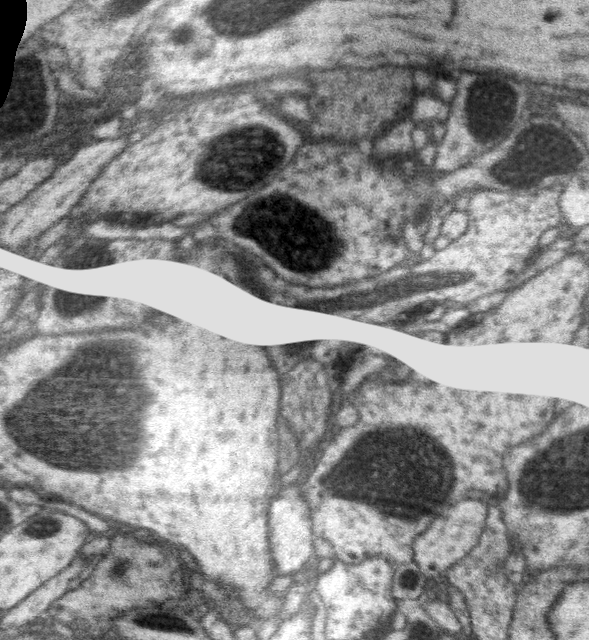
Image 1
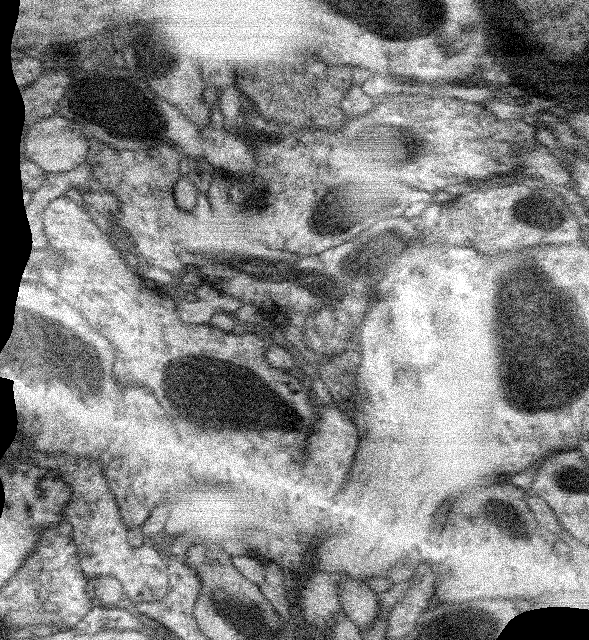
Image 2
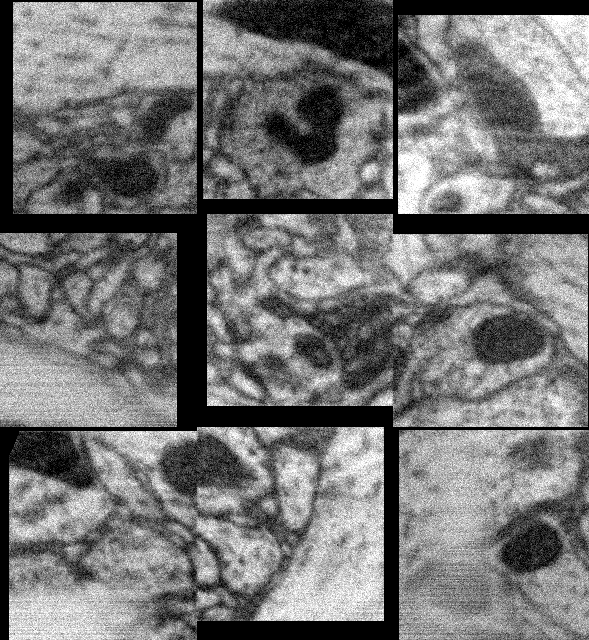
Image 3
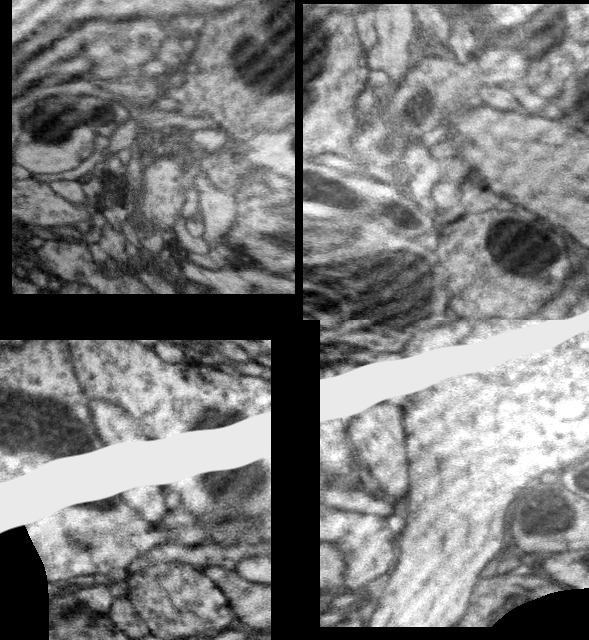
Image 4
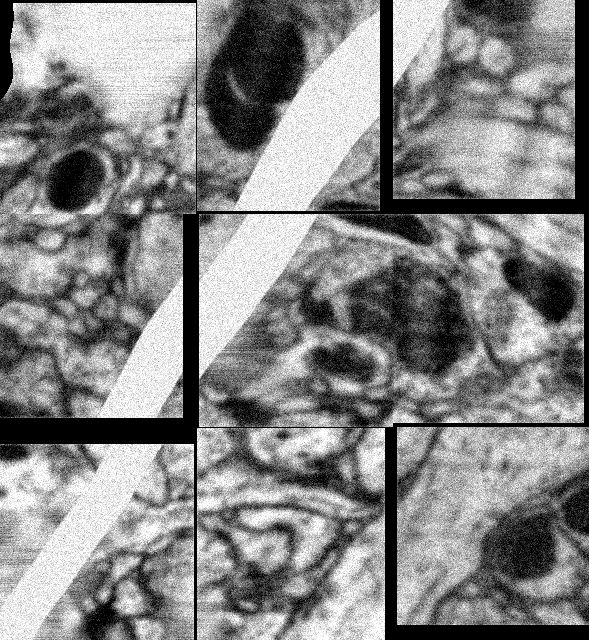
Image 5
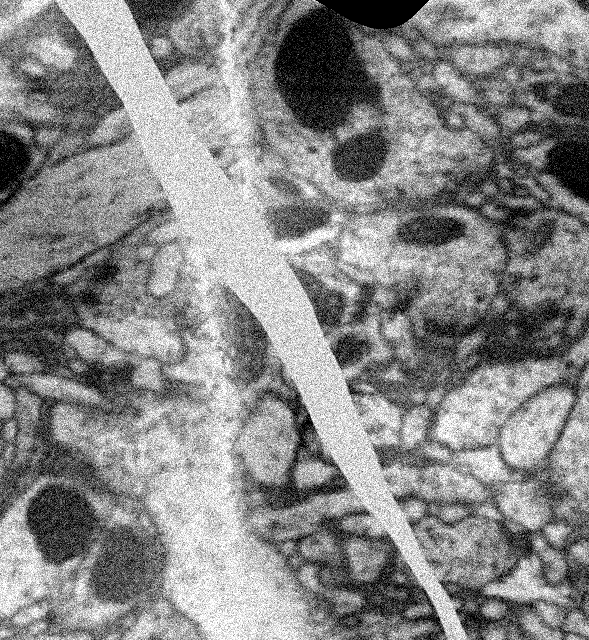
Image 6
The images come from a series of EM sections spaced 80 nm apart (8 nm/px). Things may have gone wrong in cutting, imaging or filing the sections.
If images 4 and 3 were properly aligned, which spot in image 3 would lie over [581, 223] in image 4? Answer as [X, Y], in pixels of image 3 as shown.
[573, 327]

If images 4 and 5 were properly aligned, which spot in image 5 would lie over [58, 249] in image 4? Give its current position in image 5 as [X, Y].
[21, 312]

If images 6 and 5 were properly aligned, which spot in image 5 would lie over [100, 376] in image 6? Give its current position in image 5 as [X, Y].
[574, 387]

